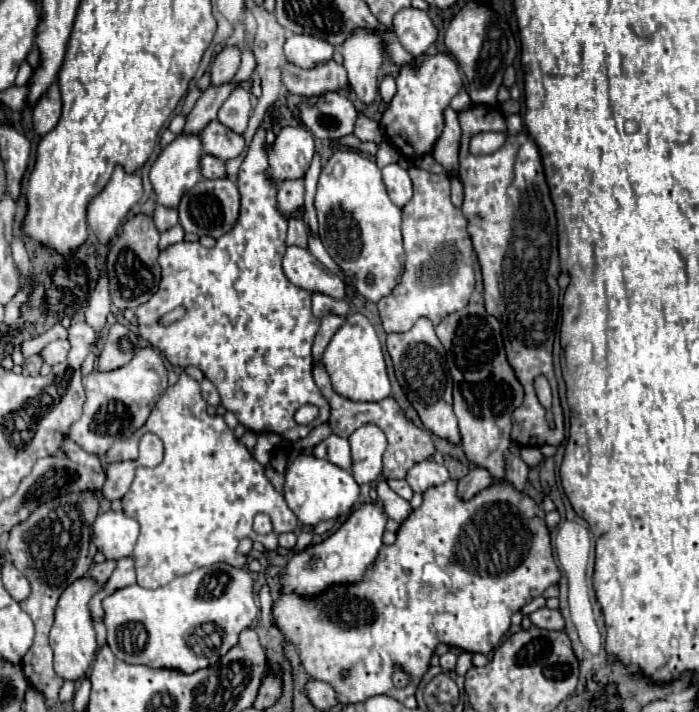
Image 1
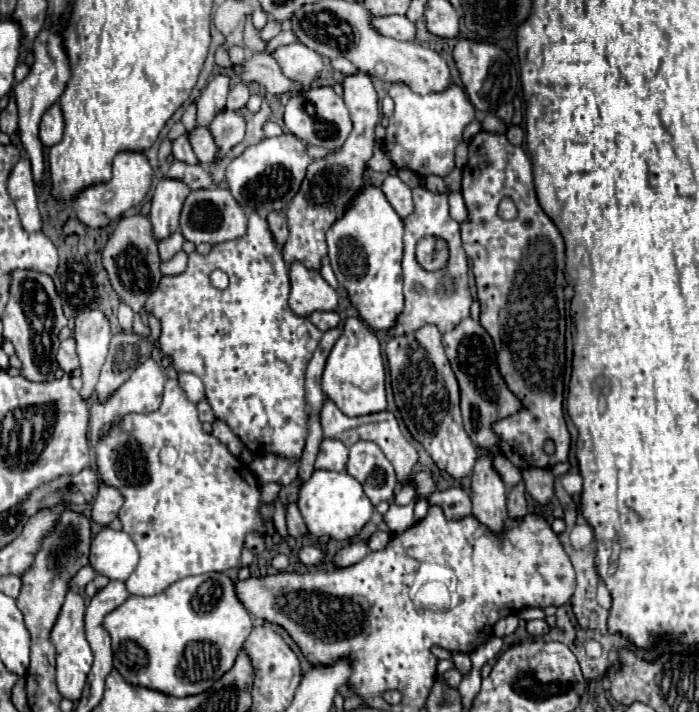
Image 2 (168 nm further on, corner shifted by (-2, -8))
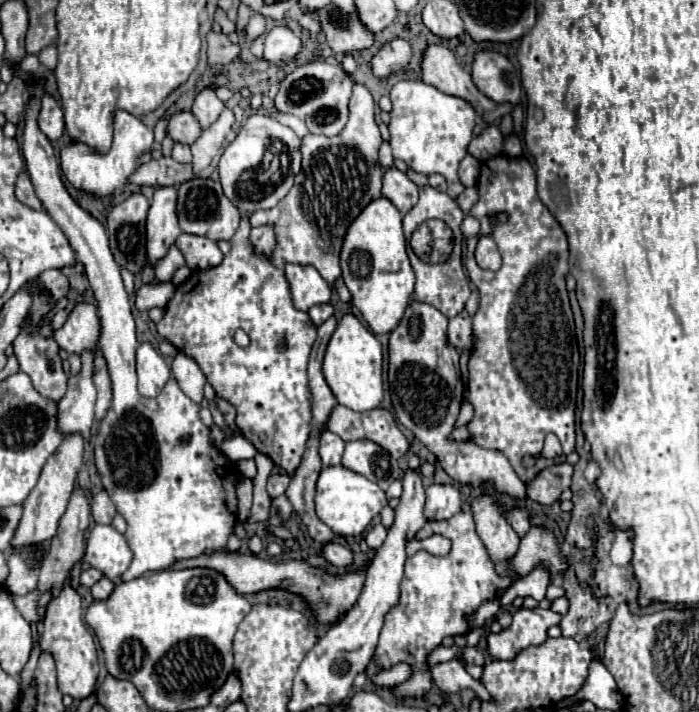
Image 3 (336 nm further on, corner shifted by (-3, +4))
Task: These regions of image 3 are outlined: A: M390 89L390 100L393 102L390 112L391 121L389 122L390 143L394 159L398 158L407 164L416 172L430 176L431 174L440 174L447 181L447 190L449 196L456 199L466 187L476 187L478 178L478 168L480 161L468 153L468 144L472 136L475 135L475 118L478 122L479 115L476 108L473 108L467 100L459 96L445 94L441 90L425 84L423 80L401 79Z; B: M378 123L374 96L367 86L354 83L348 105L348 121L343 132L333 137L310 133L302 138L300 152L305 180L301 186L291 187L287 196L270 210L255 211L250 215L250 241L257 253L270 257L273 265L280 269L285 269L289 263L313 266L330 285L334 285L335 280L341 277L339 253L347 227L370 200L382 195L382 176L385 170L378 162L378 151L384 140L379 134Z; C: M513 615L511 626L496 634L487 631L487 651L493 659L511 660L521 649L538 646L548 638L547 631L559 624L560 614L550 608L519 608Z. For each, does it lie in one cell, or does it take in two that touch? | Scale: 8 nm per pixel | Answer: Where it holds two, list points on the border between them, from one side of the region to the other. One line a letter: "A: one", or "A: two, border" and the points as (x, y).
A: two, border (468, 153), (458, 162), (457, 168), (457, 177), (466, 186)
B: two, border (252, 227), (268, 222), (275, 229), (276, 243), (270, 257)
C: one

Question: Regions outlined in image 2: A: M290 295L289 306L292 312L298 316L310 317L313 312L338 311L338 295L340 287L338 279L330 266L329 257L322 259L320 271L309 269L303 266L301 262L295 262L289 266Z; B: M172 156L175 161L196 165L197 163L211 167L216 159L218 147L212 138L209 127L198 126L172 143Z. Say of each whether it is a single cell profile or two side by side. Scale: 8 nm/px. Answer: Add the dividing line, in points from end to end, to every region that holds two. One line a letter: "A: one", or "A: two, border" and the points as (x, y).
A: two, border (319, 271), (320, 275), (339, 292)
B: two, border (187, 133), (186, 136), (191, 149), (199, 162)

